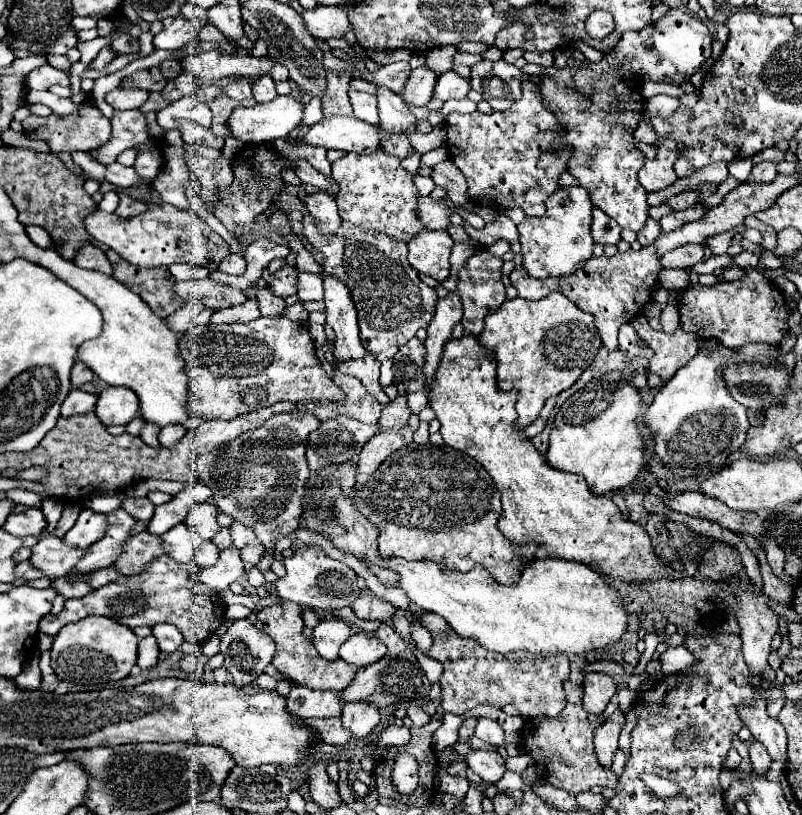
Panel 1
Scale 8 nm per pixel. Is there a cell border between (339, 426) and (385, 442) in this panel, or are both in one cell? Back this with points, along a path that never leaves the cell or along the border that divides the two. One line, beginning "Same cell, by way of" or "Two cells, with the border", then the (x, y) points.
Two cells, with the border (356, 465), (358, 455), (362, 452), (364, 445), (377, 433)

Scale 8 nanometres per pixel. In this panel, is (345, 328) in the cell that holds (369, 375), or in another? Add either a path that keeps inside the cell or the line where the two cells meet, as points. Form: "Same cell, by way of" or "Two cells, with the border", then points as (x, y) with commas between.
Two cells, with the border (340, 364), (343, 364), (343, 362), (351, 360), (351, 358), (365, 357), (367, 354)

